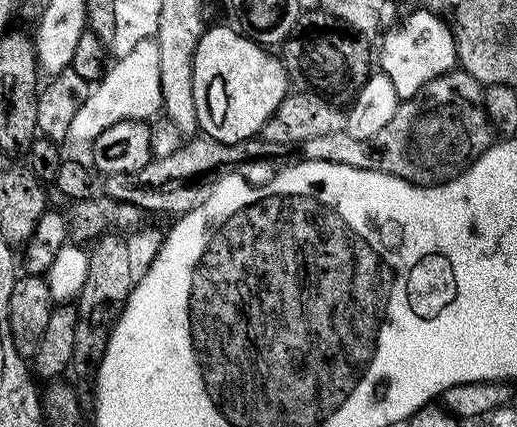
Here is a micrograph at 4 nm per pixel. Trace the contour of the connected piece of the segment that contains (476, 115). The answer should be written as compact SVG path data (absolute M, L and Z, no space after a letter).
M451 71L440 75L436 79L432 79L427 83L421 91L414 97L405 98L399 104L396 115L392 115L392 120L385 125L380 131L380 135L372 135L372 139L365 141L364 139L352 139L352 135L347 133L337 133L336 135L319 135L316 139L308 139L301 142L300 149L302 149L301 156L308 161L331 161L332 163L340 163L348 167L356 167L357 169L371 169L372 171L380 171L388 175L396 175L400 179L409 181L412 185L438 185L442 181L451 181L453 177L459 177L465 169L470 166L473 161L480 159L480 155L484 155L484 151L488 151L491 145L495 144L496 130L491 124L490 116L486 110L486 95L484 86L471 75L471 73L463 73L461 71Z

